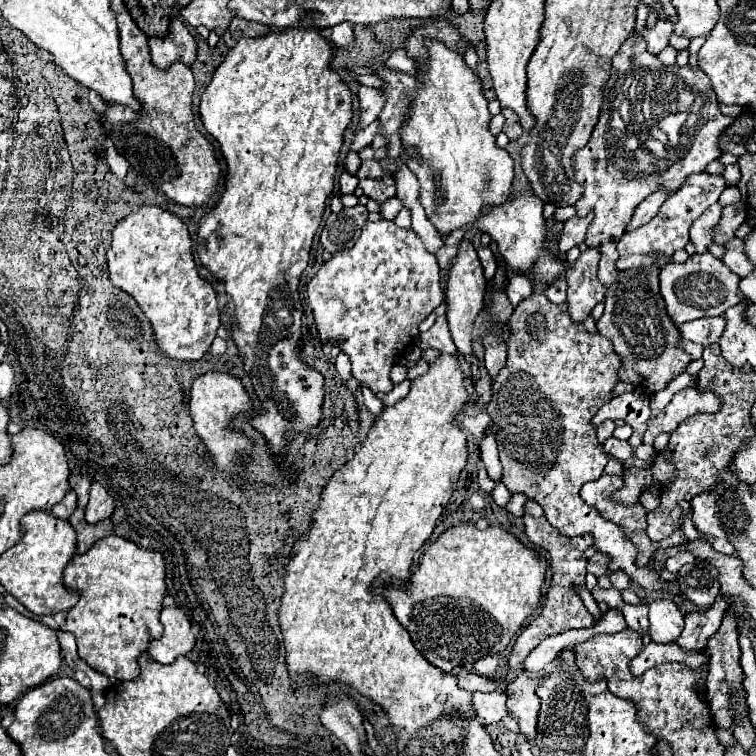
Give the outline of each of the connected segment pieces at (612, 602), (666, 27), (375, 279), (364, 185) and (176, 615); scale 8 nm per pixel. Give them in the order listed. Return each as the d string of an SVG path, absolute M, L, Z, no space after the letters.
M596 586L591 593L598 603L606 602L610 608L621 610L625 606L620 591L615 588L603 589Z
M658 21L652 29L644 29L642 37L648 43L648 51L652 55L658 55L662 49L668 47L668 39L674 33L674 25L670 21Z
M378 221L378 223L366 223L362 227L362 235L360 239L356 241L354 247L350 249L344 249L340 253L334 253L334 257L330 261L326 261L318 273L312 277L312 281L308 283L308 301L310 301L310 307L314 311L314 319L316 319L316 327L318 327L318 335L320 335L320 341L322 343L334 343L342 353L346 353L352 361L352 375L354 379L358 379L360 385L368 385L370 391L374 393L388 393L394 389L394 383L390 379L390 369L394 367L394 359L398 359L410 345L412 341L418 337L418 323L422 323L442 301L444 301L444 291L440 289L440 267L438 267L438 261L432 253L428 253L422 245L422 241L418 239L416 231L414 229L404 229L404 227L396 227L394 221Z
M360 179L358 187L372 199L376 199L378 203L384 203L386 199L394 197L396 195L396 187L390 183L390 181L384 181L384 179Z
M164 607L160 621L164 623L164 635L158 641L150 643L148 653L160 663L174 663L176 657L188 655L194 649L196 637L192 635L190 621L182 613L182 609Z

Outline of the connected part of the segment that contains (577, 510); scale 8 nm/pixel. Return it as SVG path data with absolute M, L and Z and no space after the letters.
M530 295L518 303L516 311L510 317L510 335L508 335L508 359L492 385L492 401L488 405L490 413L490 431L498 439L498 453L502 463L502 483L510 493L524 493L530 499L536 499L546 519L568 537L592 533L594 545L598 551L608 553L612 557L610 569L622 569L630 575L632 581L646 589L668 589L672 583L662 583L656 571L648 567L636 567L636 547L626 539L622 527L612 521L600 517L600 513L586 505L580 499L580 487L588 481L594 481L602 475L608 455L598 443L596 427L592 425L592 417L598 413L602 405L606 405L614 397L614 387L620 381L618 371L622 361L618 353L612 349L612 343L602 335L590 335L582 325L574 323L568 315L568 307L554 305L546 295Z

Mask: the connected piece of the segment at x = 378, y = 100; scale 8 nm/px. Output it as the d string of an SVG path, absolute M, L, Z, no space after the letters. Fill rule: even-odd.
M362 85L358 89L358 99L360 99L360 123L356 131L364 129L374 119L378 119L378 111L382 111L382 107L386 105L386 95L382 93L382 89L374 89L374 87Z

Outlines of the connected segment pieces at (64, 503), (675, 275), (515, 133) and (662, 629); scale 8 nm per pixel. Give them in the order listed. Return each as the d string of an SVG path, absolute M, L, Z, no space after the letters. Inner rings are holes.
M68 491L66 497L52 507L52 513L54 513L56 517L60 517L60 519L68 519L68 517L76 511L76 507L78 507L76 501L78 501L78 497L74 495L74 491Z
M694 253L684 263L666 263L660 269L660 293L666 303L666 311L670 319L680 325L686 321L702 319L702 317L716 317L724 315L724 311L738 303L740 291L738 291L740 277L734 275L720 259L716 259L712 253Z
M502 109L502 115L506 117L506 123L504 123L504 133L508 135L510 141L516 141L520 139L522 135L522 127L520 127L520 119L514 115L514 111L510 109Z
M656 599L650 603L650 635L656 643L676 641L684 629L684 613L672 599Z

